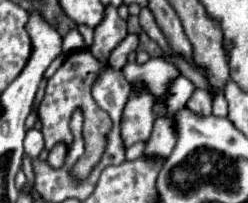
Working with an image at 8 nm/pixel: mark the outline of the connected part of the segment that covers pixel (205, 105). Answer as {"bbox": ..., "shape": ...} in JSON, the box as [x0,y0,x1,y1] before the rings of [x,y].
{"bbox":[188,89,212,117],"shape":[[[196,89],[196,93],[188,101],[188,109],[194,111],[196,115],[200,115],[200,117],[212,115],[212,97],[210,97],[210,93],[204,91],[204,89]]]}

